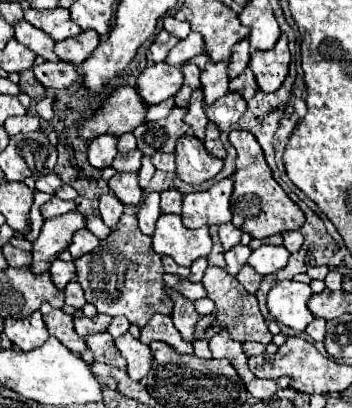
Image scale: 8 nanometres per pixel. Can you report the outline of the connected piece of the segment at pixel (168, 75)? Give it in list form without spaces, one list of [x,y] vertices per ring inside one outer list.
[[[166,62],[152,64],[144,68],[144,72],[136,80],[136,90],[146,106],[160,104],[168,98],[172,98],[178,88],[182,86],[182,74],[180,68],[168,66]]]

